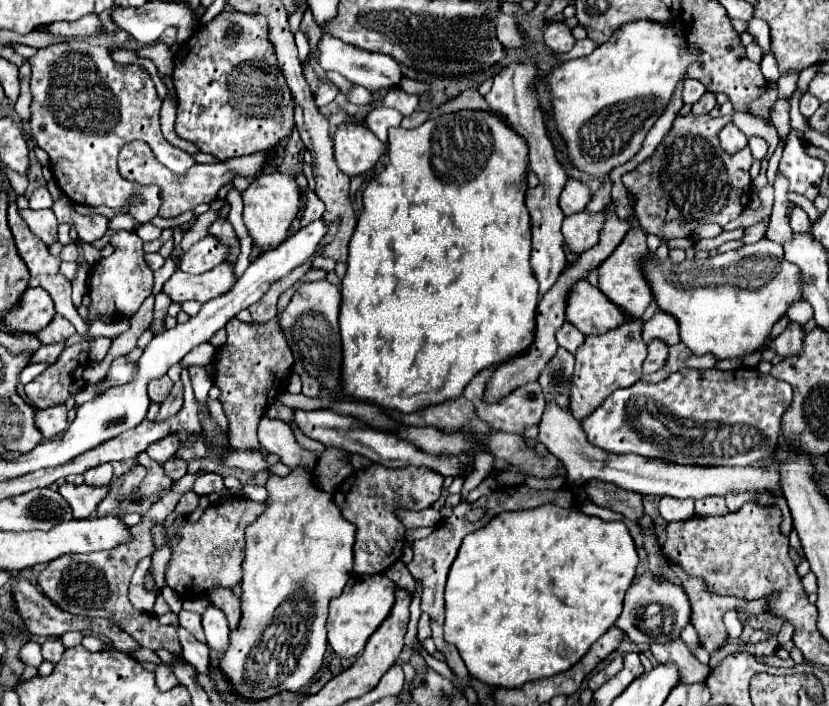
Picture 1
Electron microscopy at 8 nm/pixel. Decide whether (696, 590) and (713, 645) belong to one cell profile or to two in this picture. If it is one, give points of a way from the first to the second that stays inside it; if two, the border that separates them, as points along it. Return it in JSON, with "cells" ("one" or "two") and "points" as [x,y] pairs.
{"cells":"one","points":[[706,602],[710,624]]}

